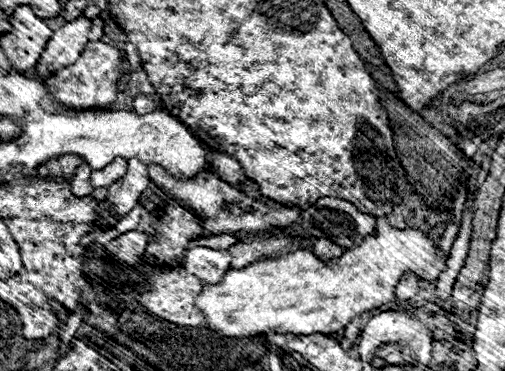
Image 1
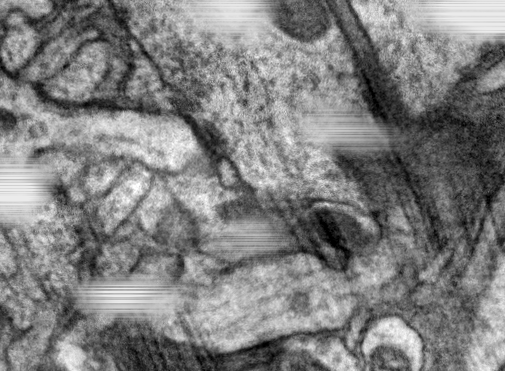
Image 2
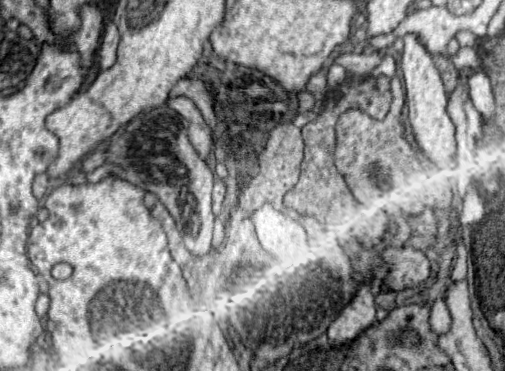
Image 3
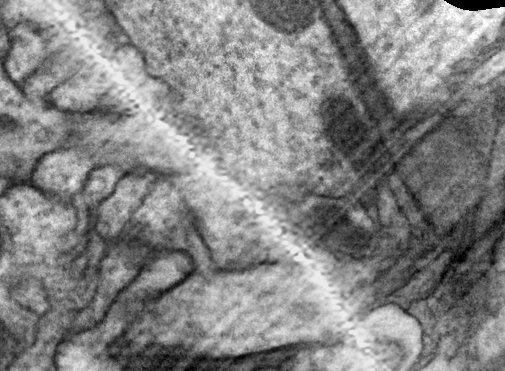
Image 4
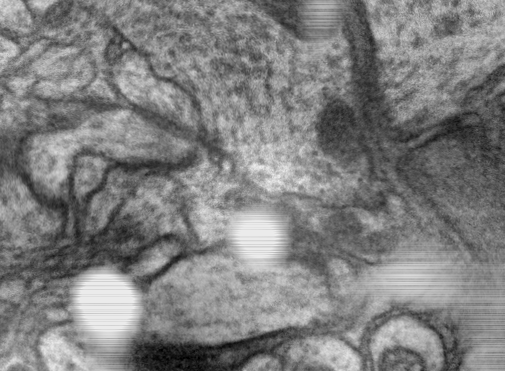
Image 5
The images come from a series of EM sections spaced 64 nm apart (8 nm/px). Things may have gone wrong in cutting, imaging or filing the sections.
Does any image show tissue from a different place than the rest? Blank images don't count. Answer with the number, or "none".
3

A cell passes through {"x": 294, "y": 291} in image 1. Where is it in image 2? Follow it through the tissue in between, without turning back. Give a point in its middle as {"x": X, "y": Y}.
{"x": 254, "y": 303}

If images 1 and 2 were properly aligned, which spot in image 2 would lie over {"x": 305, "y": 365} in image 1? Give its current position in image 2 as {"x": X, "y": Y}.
{"x": 313, "y": 362}

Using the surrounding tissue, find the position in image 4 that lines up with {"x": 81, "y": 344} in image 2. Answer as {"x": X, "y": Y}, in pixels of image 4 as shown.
{"x": 86, "y": 358}

